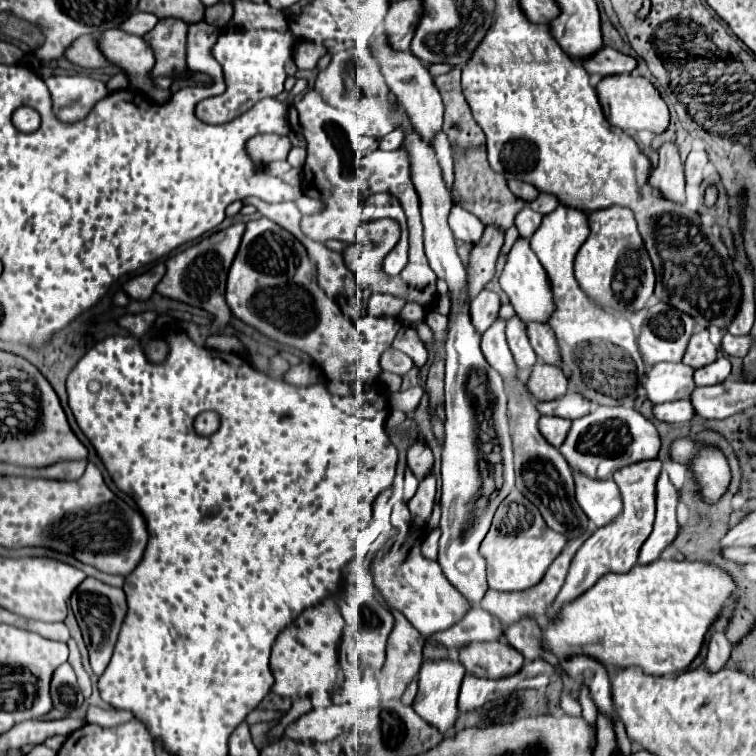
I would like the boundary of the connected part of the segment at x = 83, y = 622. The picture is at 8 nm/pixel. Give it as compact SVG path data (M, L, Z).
M87 577L71 595L71 609L77 617L77 623L83 631L83 639L87 643L89 649L89 657L91 657L91 667L97 675L101 675L111 659L113 653L113 645L117 641L121 623L127 615L127 599L125 599L125 591L119 587L111 587L99 579Z

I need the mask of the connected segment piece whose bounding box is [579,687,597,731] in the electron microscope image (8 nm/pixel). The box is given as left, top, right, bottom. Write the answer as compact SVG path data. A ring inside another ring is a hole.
M581 687L581 695L579 695L579 701L581 701L581 707L583 707L583 719L587 721L587 725L597 731L597 711L595 711L595 705L587 693L587 689Z

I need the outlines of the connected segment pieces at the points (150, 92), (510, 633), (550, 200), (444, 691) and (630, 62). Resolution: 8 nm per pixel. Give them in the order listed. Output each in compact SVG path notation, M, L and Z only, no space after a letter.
M109 29L103 33L103 53L111 57L113 65L119 65L131 77L131 85L145 91L151 101L165 103L171 96L169 89L159 89L149 82L155 65L155 51L145 37L131 35L123 29Z
M523 619L515 625L503 629L503 639L513 645L527 661L541 659L539 657L539 623L533 619Z
M539 193L539 197L537 197L535 201L531 201L531 203L529 203L529 207L531 207L533 211L541 213L541 215L551 213L557 205L559 205L559 201L557 201L557 197L555 197L555 195L551 195L551 193Z
M451 659L425 661L421 665L419 691L417 691L417 697L413 701L413 709L421 719L425 719L429 725L433 725L441 735L447 735L455 727L455 723L459 719L457 695L459 695L463 675L465 675L465 669L457 661L451 661Z
M603 47L593 57L585 59L583 67L591 75L609 77L609 75L621 75L621 73L633 73L637 69L637 61L617 49Z

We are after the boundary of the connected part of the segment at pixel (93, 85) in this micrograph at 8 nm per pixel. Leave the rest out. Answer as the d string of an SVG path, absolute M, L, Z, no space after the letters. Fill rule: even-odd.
M57 75L45 79L45 83L53 97L55 115L63 121L83 119L91 111L91 107L109 93L105 83L91 79L87 75Z

